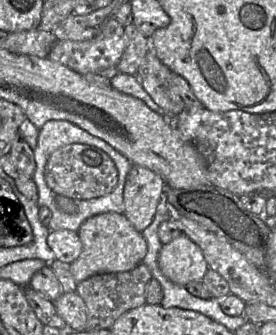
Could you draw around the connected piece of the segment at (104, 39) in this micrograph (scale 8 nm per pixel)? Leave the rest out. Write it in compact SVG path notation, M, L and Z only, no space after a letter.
M112 16L104 23L100 33L90 40L57 40L51 48L48 58L81 75L95 73L108 76L111 79L117 69L125 47L126 34L124 33L124 27Z

